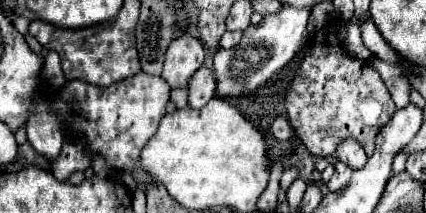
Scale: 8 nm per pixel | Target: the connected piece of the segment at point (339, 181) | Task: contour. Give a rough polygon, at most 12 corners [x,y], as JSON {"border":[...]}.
{"border":[[345,162],[335,164],[335,174],[327,188],[341,190],[351,178],[351,168]]}

